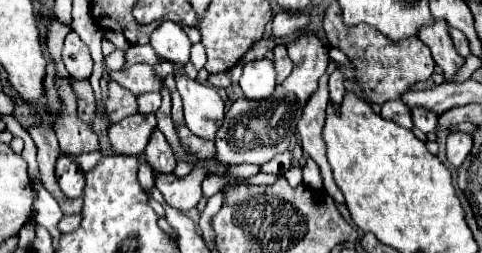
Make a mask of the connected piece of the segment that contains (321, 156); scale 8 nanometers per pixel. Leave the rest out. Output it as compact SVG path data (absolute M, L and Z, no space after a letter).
M322 75L320 81L318 81L316 93L310 95L310 99L306 101L306 105L302 109L302 117L296 125L296 129L300 133L304 153L310 155L320 167L320 175L324 179L326 193L334 201L344 204L344 196L340 193L340 189L334 185L332 169L326 161L326 147L324 147L324 141L322 141L322 125L324 125L324 119L326 119L326 105L328 105L328 75Z

